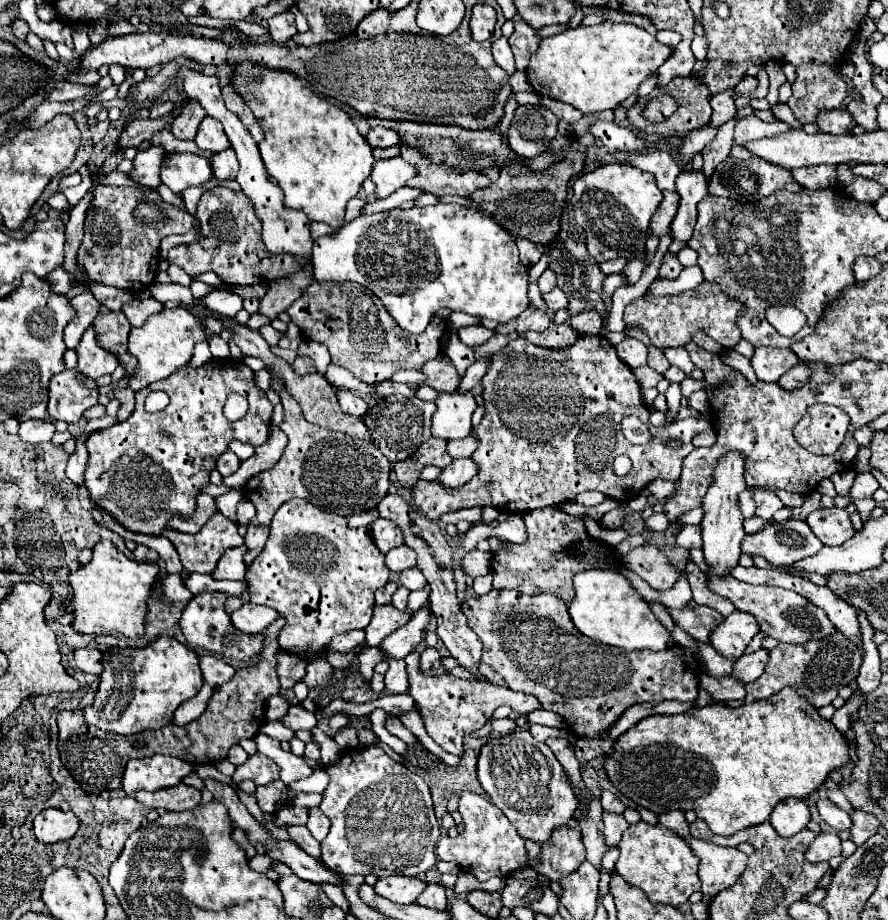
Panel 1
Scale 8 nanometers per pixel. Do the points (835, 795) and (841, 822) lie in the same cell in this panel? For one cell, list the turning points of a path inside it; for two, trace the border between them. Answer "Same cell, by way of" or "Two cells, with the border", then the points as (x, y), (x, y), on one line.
Two cells, with the border (828, 798), (829, 800), (831, 800), (831, 802), (834, 802), (839, 808), (841, 808), (841, 810), (850, 813)

